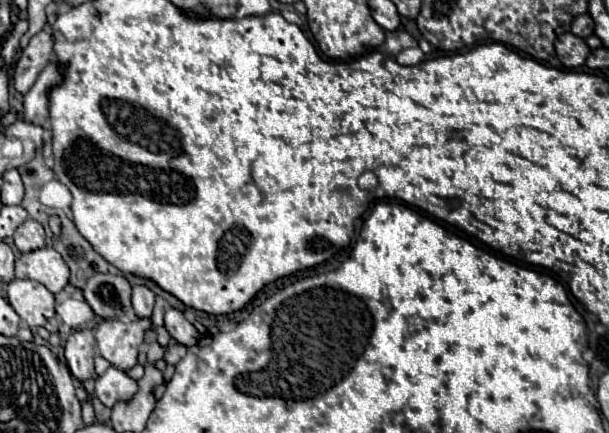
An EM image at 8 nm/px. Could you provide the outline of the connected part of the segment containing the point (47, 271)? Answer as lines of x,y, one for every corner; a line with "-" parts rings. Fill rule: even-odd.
38,248
16,258
16,278
30,278
44,284
52,294
60,292
68,284
68,266
60,254
50,248

